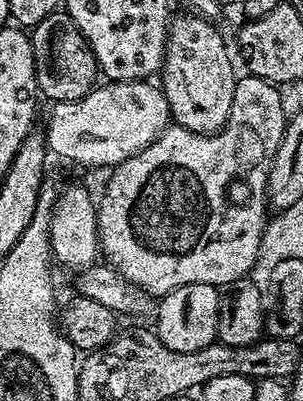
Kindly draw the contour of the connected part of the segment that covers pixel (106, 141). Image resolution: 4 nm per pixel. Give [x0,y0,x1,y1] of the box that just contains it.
[44,80,172,168]

